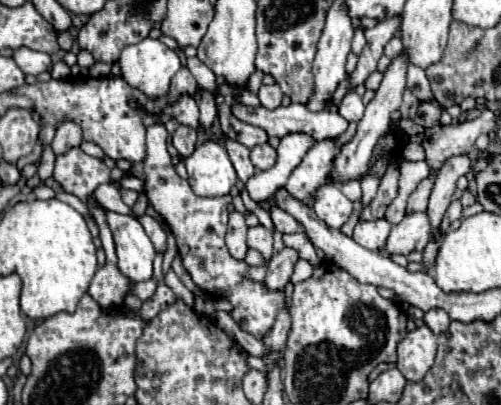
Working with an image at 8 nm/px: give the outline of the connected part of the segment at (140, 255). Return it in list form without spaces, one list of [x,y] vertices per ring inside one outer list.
[[[106,211],[106,223],[114,235],[120,271],[134,283],[148,281],[152,277],[152,261],[156,257],[156,249],[140,221],[134,215]]]

